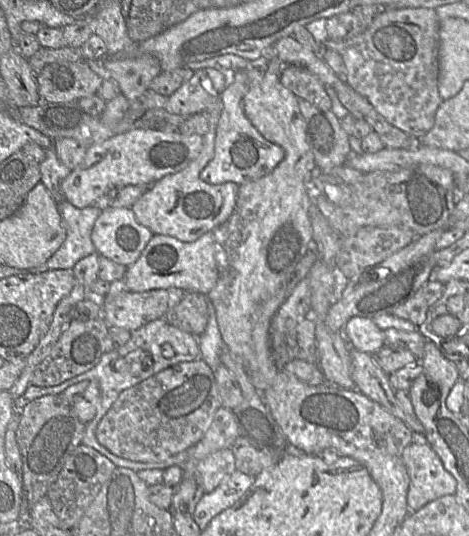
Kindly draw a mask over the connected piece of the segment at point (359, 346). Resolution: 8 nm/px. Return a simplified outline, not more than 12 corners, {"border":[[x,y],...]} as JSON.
{"border":[[352,317],[342,333],[350,348],[372,354],[384,330],[367,317]]}

